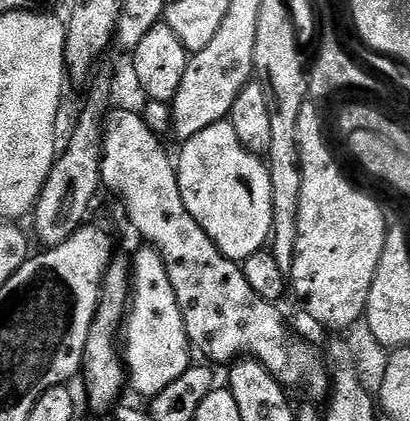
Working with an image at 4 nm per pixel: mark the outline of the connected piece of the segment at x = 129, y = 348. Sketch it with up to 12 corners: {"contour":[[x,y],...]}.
{"contour":[[157,251],[131,261],[128,385],[154,396],[191,367]]}

